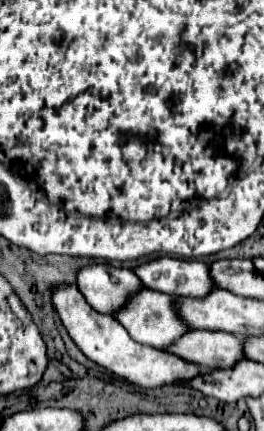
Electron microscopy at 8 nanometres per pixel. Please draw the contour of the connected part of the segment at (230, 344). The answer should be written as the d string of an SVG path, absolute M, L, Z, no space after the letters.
M190 330L168 348L168 352L186 358L192 364L212 370L226 370L244 358L240 350L242 338L226 332L208 332L208 330Z

